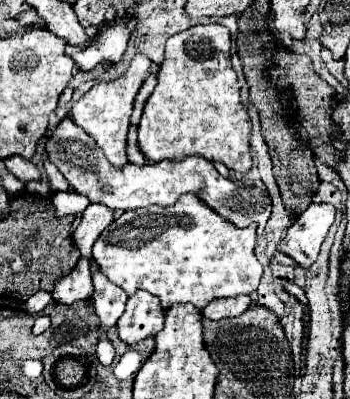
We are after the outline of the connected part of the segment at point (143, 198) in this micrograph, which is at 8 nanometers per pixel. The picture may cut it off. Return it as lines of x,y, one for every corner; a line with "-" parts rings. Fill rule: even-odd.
65,119
49,137
47,141
47,155
49,159
61,169
69,185
81,195
87,195
91,203
103,203
113,211
131,211
149,205
171,205
185,193
195,193
207,207
215,209
225,221
233,223
235,227
247,227
249,223
257,223
257,233
263,233
265,223
271,213
271,199
265,185
257,179
241,179
231,181
217,173
211,161
191,155
179,161
163,159
151,165
131,165
125,163
123,167
113,167
105,153
97,147
97,143
71,119

